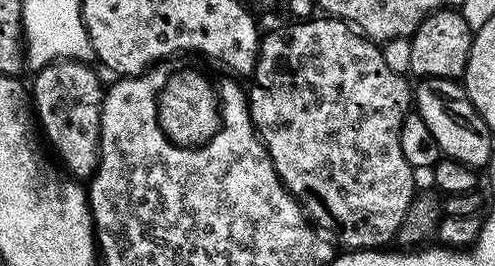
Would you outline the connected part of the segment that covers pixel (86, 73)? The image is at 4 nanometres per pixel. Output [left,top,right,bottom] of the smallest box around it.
[29,60,105,178]

